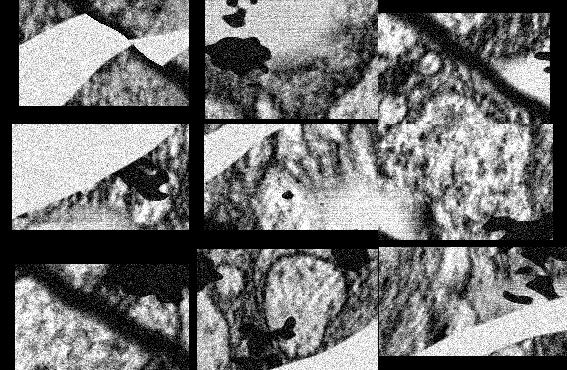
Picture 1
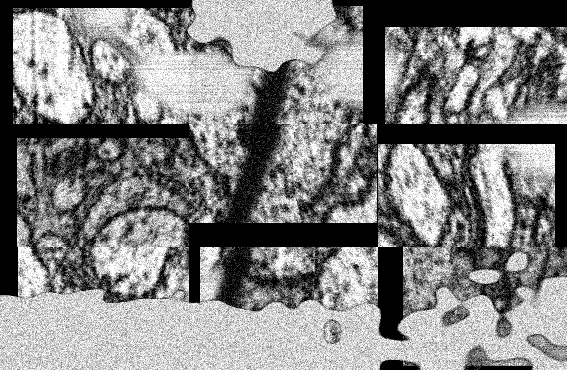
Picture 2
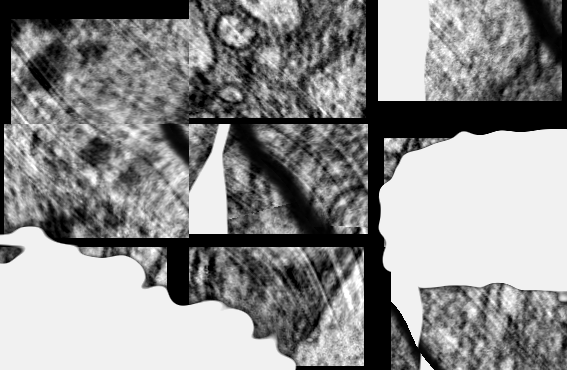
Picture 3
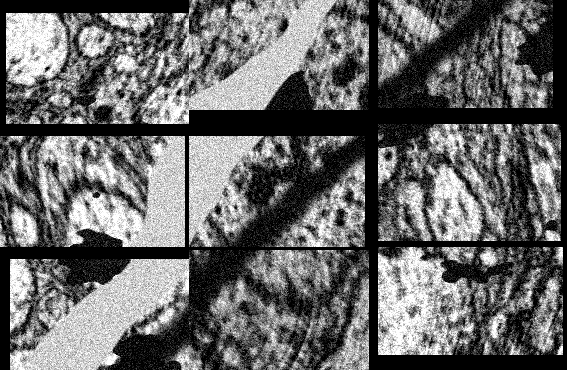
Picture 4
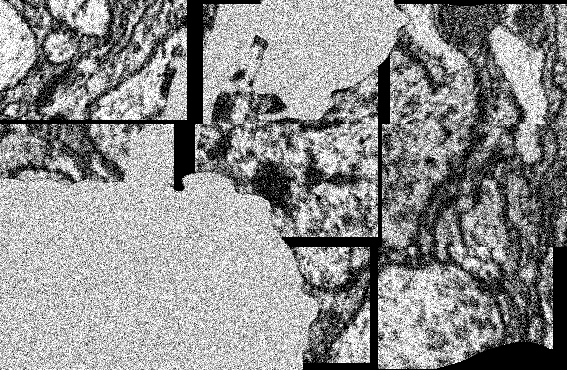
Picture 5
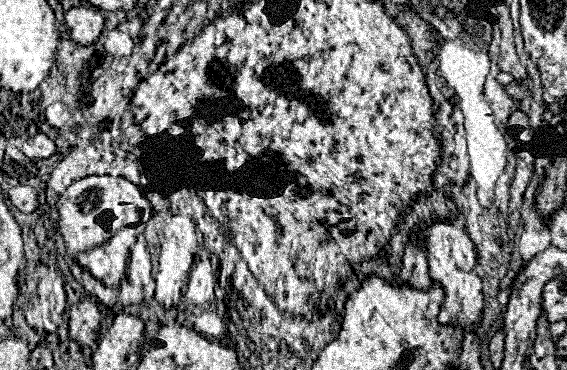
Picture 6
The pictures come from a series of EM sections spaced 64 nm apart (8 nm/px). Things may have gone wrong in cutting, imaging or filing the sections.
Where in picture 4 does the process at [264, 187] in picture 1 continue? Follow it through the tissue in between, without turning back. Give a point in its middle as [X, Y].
[455, 225]

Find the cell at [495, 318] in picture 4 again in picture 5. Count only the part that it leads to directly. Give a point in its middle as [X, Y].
[535, 333]

